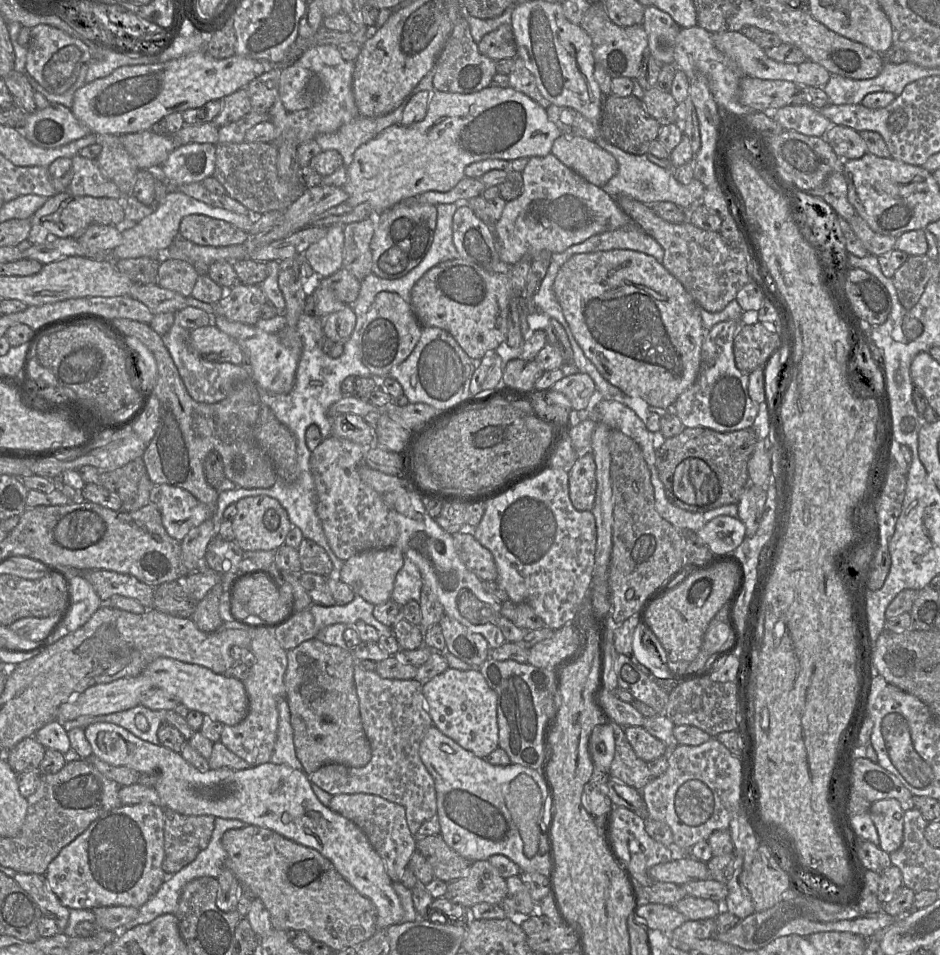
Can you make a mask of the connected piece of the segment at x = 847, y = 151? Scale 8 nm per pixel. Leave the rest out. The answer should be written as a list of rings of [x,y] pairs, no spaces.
[[[831,125],[824,139],[842,160],[860,159],[867,153],[867,146],[859,132],[841,125]]]

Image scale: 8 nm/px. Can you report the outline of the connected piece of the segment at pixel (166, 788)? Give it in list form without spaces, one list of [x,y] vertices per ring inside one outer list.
[[[94,723],[87,726],[84,733],[91,745],[92,754],[102,761],[113,766],[129,767],[140,774],[159,772],[160,778],[154,788],[158,793],[162,808],[171,809],[188,816],[211,815],[224,819],[238,819],[247,825],[270,829],[298,844],[313,848],[330,860],[338,873],[361,895],[373,903],[377,910],[377,929],[386,930],[389,926],[402,922],[404,909],[392,886],[392,880],[385,871],[383,860],[355,823],[322,804],[312,790],[309,776],[303,770],[300,771],[284,764],[267,762],[243,770],[223,767],[201,772],[189,764],[180,753],[162,745],[143,741],[116,724]]]

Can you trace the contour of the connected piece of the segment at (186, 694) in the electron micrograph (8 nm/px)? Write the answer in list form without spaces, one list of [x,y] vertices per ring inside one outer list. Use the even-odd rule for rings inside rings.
[[[160,657],[153,660],[146,666],[141,673],[150,679],[154,689],[164,689],[168,693],[175,695],[181,704],[188,710],[196,710],[211,720],[222,723],[223,725],[236,725],[240,723],[247,715],[249,708],[248,695],[242,681],[230,676],[229,674],[216,674],[210,669],[196,665],[188,664],[172,658]]]

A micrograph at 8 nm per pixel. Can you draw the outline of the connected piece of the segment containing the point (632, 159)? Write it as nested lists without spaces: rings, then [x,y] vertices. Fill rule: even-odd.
[[[601,136],[596,140],[596,143],[609,152],[618,163],[617,173],[603,187],[600,187],[611,197],[626,195],[646,205],[669,201],[685,211],[702,205],[705,187],[699,180],[694,178],[690,184],[682,185],[673,175],[674,167],[663,169],[651,163],[646,155],[629,154],[613,146]]]

